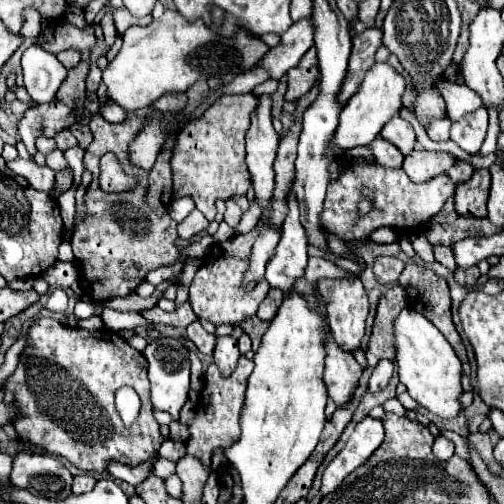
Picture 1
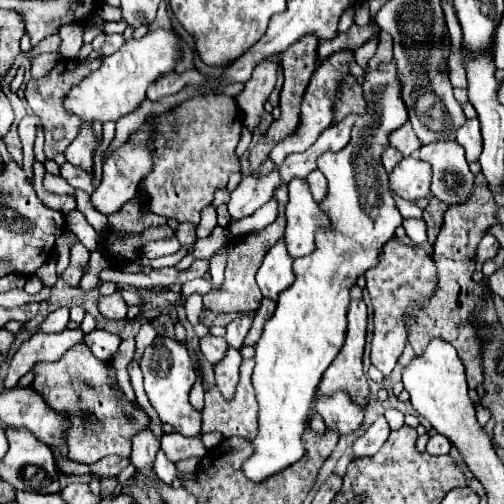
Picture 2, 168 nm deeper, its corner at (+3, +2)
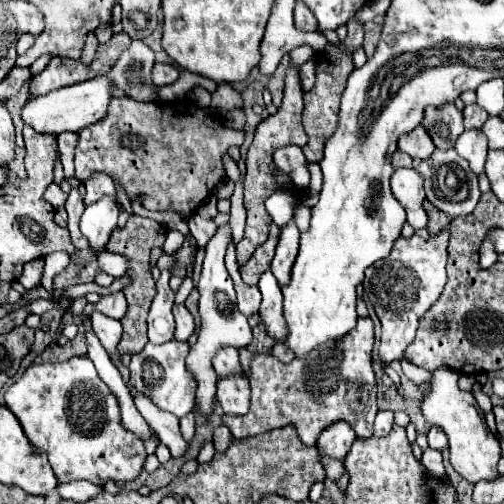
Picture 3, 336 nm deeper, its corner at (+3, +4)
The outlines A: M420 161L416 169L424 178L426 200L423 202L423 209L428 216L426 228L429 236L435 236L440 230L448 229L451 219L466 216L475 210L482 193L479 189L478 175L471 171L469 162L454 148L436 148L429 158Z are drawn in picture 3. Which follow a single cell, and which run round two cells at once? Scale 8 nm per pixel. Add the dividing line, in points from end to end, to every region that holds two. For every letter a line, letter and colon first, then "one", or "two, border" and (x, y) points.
A: two, border (426, 200), (428, 199), (451, 218)

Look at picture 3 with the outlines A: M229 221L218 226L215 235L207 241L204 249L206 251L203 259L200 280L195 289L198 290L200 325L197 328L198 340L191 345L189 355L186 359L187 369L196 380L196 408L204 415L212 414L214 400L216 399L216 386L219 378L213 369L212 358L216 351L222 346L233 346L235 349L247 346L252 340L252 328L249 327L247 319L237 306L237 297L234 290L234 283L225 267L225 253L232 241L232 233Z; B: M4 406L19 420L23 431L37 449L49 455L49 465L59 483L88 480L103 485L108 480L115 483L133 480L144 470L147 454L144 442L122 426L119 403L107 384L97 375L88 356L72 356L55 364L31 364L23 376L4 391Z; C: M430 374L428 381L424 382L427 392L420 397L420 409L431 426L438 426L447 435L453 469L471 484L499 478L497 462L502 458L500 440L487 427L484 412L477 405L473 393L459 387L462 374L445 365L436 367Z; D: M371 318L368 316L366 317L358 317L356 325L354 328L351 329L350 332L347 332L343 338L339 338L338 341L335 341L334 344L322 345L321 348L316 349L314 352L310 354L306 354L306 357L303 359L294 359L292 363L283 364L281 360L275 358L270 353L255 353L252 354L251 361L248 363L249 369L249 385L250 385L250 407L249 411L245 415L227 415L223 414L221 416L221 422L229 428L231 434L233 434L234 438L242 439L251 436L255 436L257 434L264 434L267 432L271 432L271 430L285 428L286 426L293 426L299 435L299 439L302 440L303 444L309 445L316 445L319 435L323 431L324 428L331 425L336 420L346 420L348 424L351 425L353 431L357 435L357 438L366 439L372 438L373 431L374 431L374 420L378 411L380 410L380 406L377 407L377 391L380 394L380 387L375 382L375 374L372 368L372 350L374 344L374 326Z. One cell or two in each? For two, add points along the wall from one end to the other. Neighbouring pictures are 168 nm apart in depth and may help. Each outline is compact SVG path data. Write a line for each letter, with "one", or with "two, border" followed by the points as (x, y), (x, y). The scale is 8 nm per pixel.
A: one
B: one
C: one
D: one

